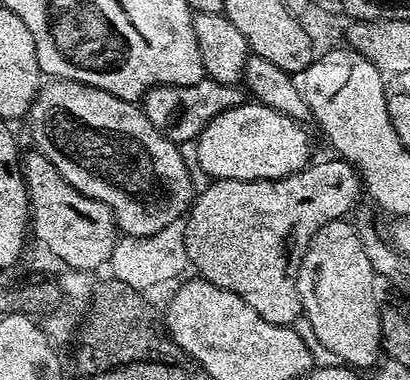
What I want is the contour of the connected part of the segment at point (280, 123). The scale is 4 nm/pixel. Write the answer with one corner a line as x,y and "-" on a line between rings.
244,102
217,114
201,130
193,144
195,164
211,180
276,180
300,172
312,159
311,140
303,128
292,116
258,102

